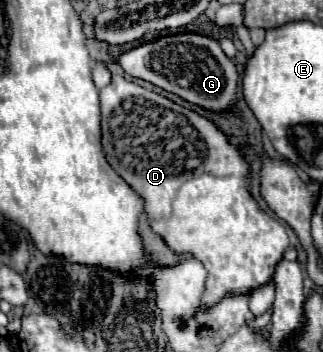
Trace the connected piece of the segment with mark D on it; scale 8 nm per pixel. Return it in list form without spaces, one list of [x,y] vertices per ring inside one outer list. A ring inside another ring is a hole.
[[[112,76],[112,82],[100,90],[102,104],[102,144],[110,166],[144,198],[144,208],[150,226],[176,252],[190,252],[208,268],[204,302],[210,306],[232,292],[250,292],[274,276],[274,266],[282,260],[288,248],[284,226],[260,210],[248,190],[250,162],[244,150],[230,142],[214,122],[198,112],[178,106],[176,102],[146,90],[122,76]]]

